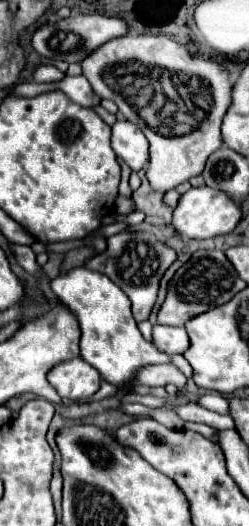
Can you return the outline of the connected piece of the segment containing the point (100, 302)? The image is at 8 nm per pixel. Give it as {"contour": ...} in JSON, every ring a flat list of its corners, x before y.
{"contour":[[77,266,53,278,51,290,75,314,79,322,81,358,89,362,95,370,99,370,103,380,117,384,121,392,125,392,125,384,131,380,137,368,169,362,167,354,159,352,151,342,141,336,131,314,129,298,121,292,121,288,117,288,117,284,113,284,113,280,109,280,109,276,85,266]]}

